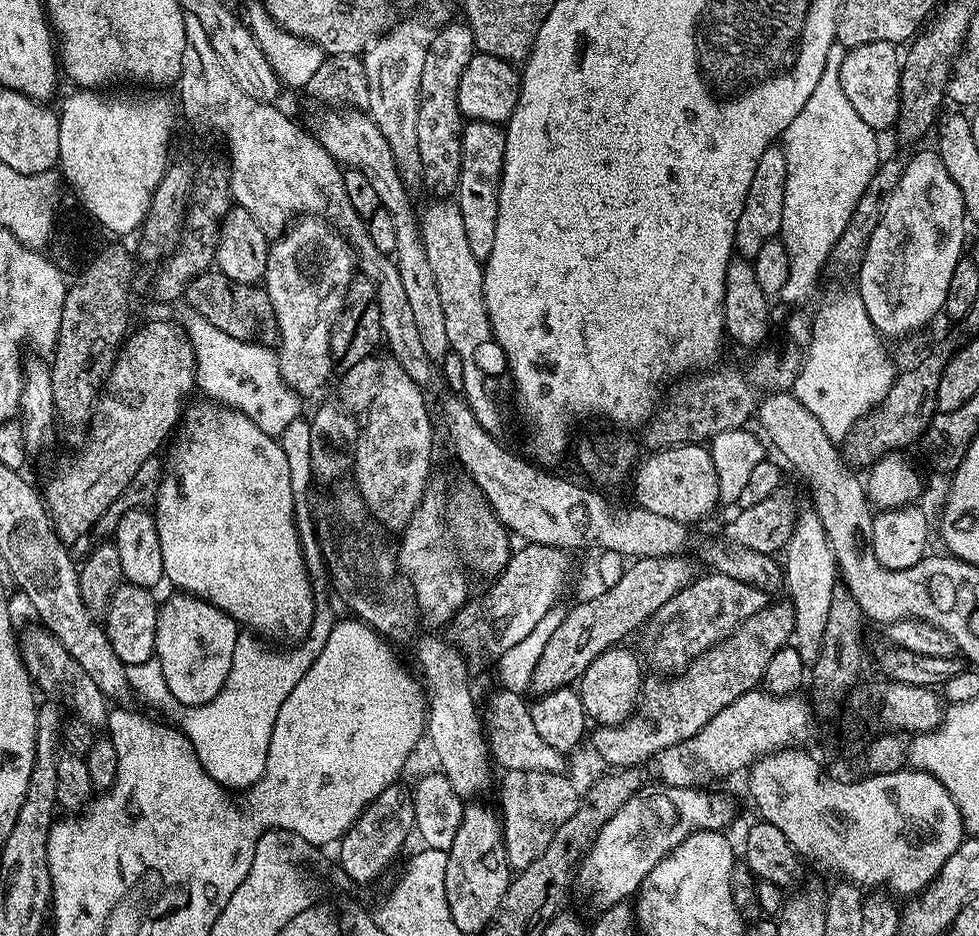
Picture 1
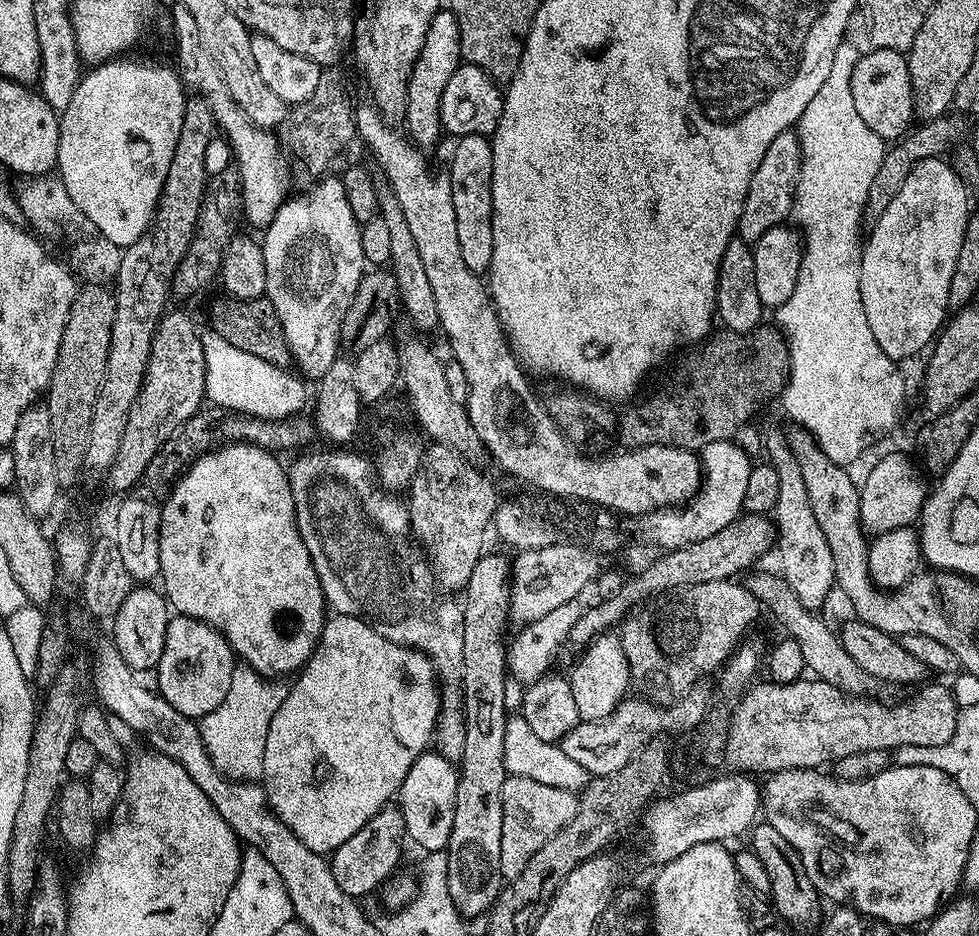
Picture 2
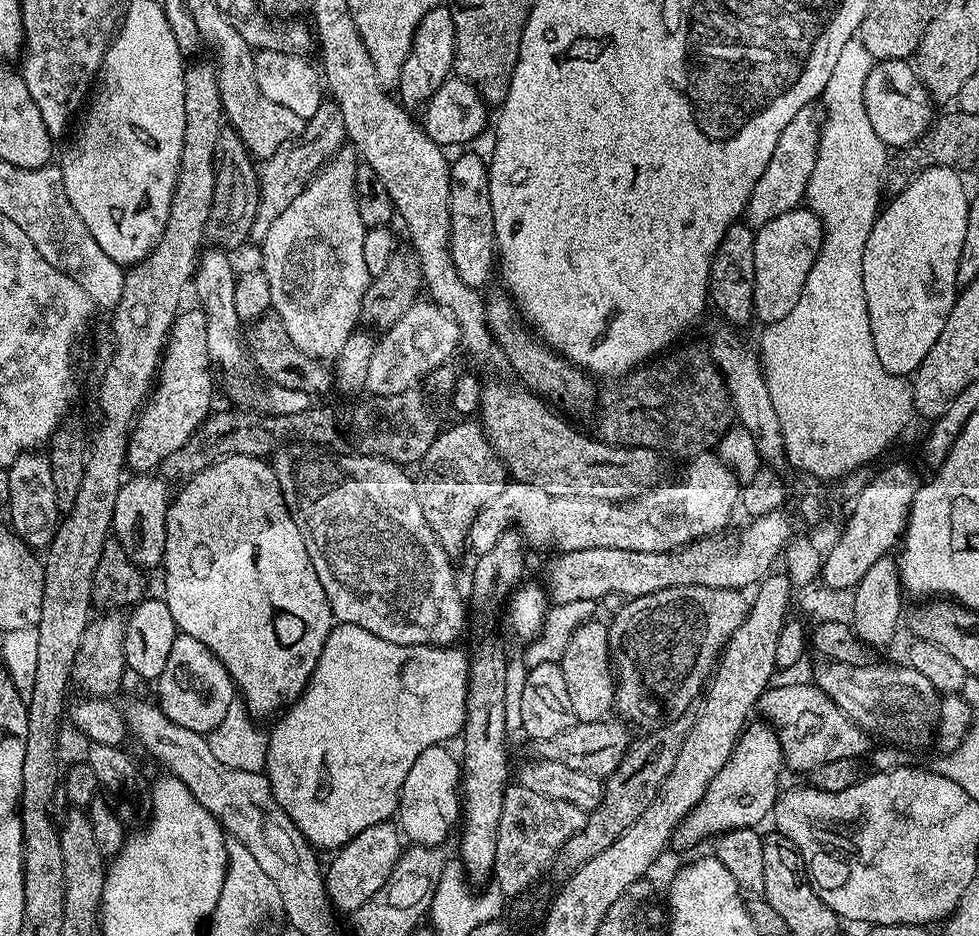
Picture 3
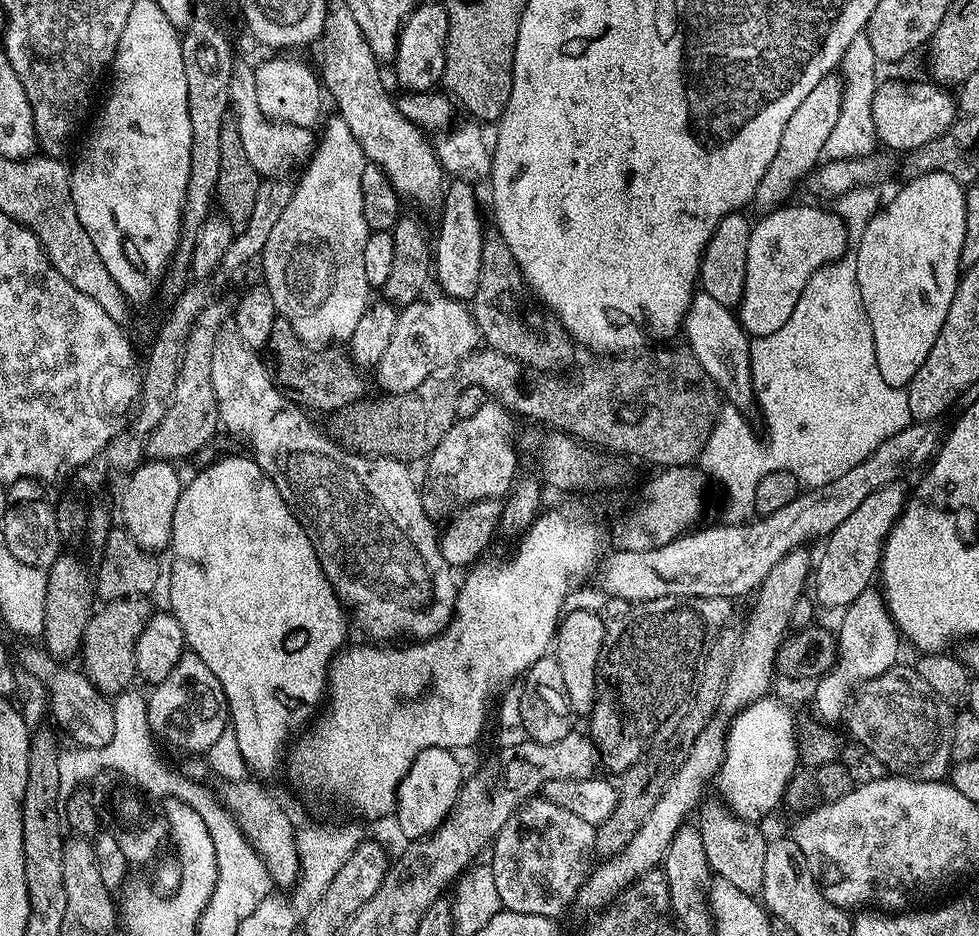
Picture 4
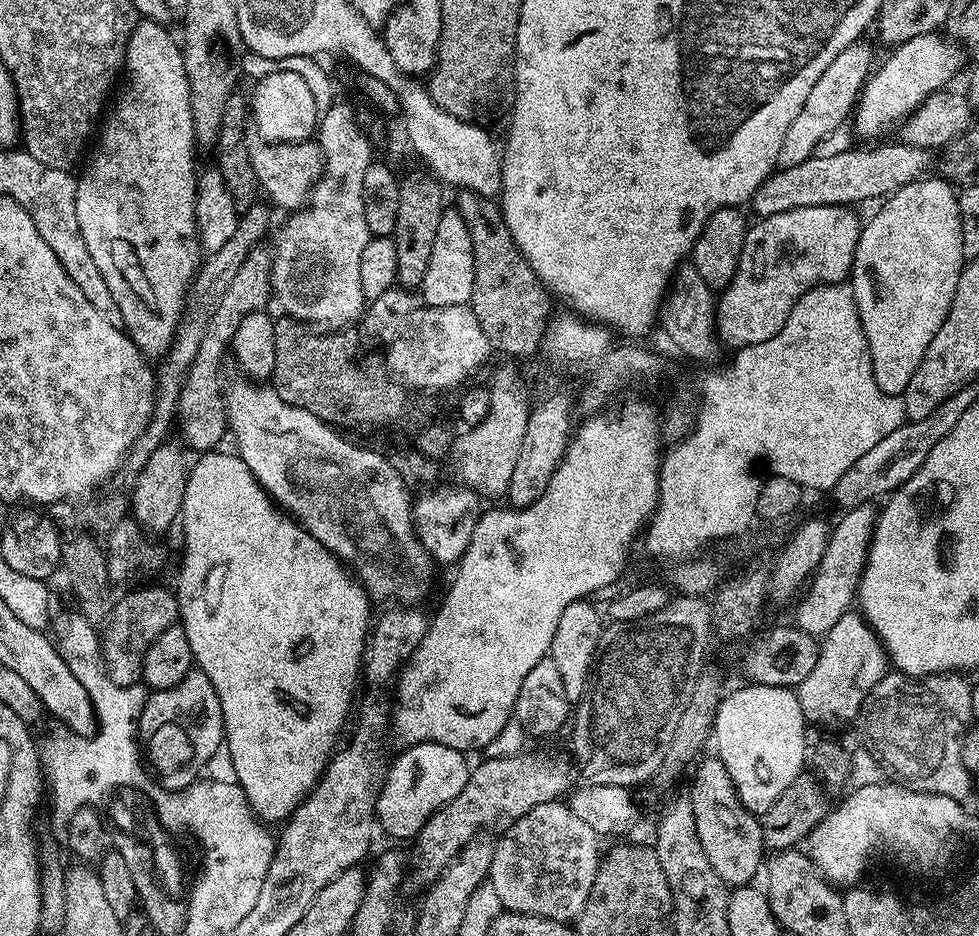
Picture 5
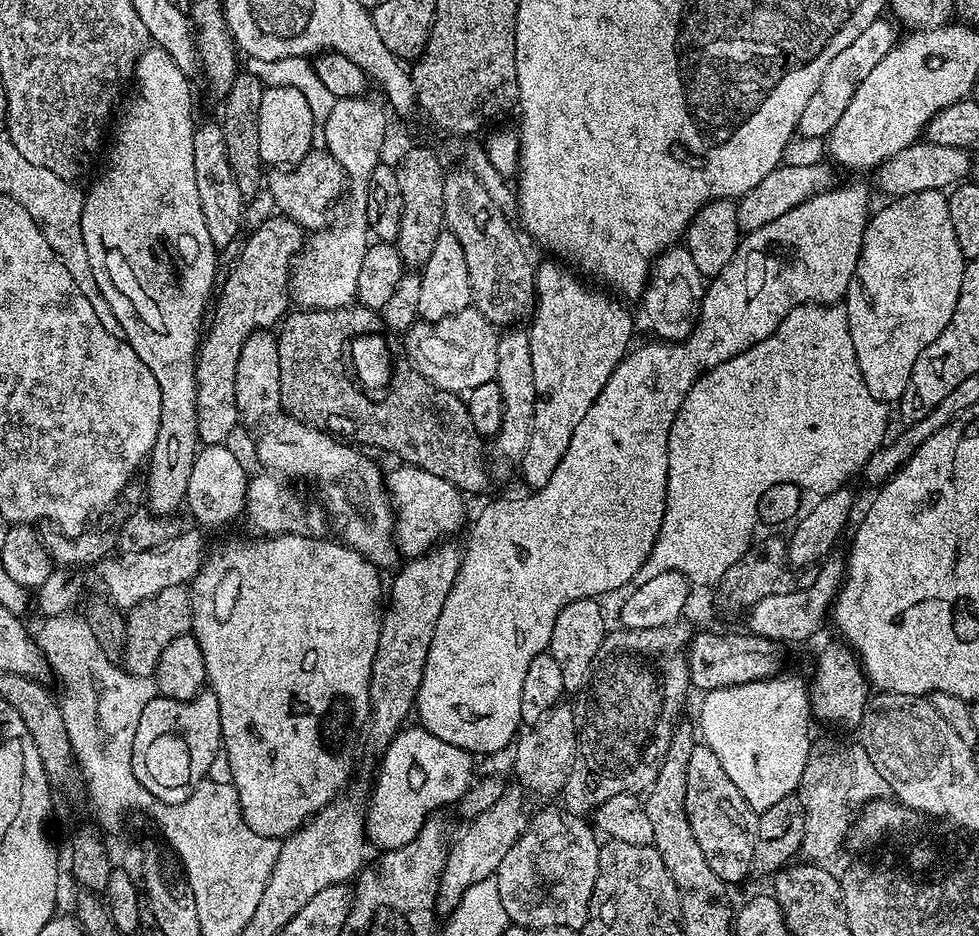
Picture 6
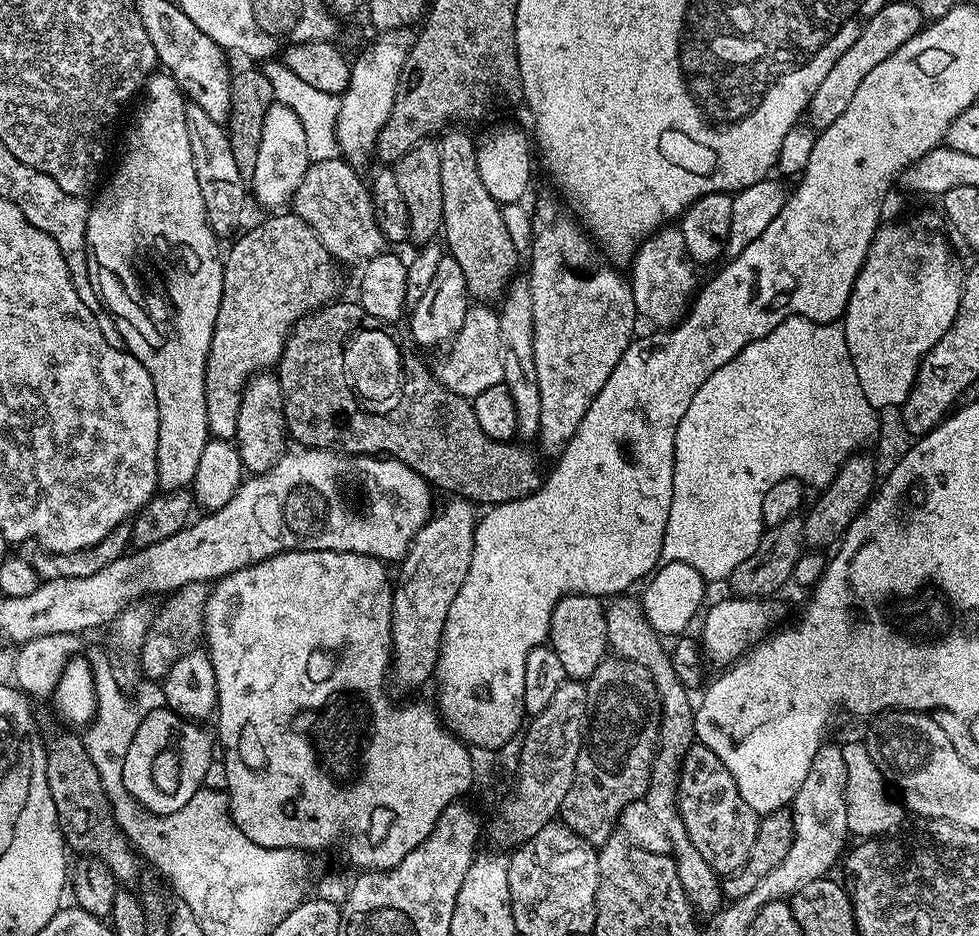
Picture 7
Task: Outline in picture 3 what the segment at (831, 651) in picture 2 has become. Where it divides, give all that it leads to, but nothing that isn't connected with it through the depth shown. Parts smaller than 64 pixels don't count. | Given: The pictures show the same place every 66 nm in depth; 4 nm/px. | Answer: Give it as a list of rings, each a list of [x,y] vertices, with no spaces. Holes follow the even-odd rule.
[[[820,663],[824,664],[816,668],[816,687],[823,690],[859,728],[873,737],[888,735],[904,740],[908,736],[912,748],[922,747],[931,736],[933,739],[942,696],[930,686],[928,679],[918,674],[918,670],[907,666],[899,668],[896,664]]]

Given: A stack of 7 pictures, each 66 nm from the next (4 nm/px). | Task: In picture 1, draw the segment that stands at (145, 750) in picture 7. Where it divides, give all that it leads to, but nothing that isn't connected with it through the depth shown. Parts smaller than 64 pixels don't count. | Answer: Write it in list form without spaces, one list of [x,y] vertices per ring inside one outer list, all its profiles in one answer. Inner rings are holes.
[[[172,594],[168,601],[159,605],[160,613],[158,614],[158,630],[156,631],[156,651],[154,653],[155,659],[160,661],[162,666],[162,674],[166,678],[166,684],[172,694],[173,701],[176,704],[187,704],[189,706],[193,704],[205,704],[210,702],[218,694],[218,690],[222,690],[222,686],[226,682],[226,678],[230,674],[230,662],[234,662],[234,646],[236,645],[236,639],[241,636],[241,629],[238,627],[236,620],[230,618],[221,608],[214,606],[208,600],[201,600],[199,596],[193,596],[191,594]]]

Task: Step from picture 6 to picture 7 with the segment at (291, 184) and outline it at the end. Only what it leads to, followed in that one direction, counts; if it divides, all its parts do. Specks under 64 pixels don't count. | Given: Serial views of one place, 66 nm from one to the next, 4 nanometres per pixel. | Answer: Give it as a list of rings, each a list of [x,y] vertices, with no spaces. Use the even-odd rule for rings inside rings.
[[[343,158],[335,160],[318,160],[309,163],[306,174],[292,197],[290,204],[297,216],[308,223],[318,234],[322,246],[332,255],[333,261],[345,260],[348,264],[359,265],[361,262],[374,258],[380,252],[385,251],[386,241],[382,230],[378,230],[378,222],[374,218],[374,206],[372,205],[372,193],[369,185],[360,181],[360,176],[355,167]]]

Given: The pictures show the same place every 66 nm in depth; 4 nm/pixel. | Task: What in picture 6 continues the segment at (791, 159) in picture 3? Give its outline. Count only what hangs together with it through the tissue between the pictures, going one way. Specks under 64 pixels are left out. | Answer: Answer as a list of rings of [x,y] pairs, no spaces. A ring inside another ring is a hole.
[[[887,19],[870,22],[870,26],[866,26],[866,30],[862,30],[862,34],[858,34],[858,38],[854,38],[854,42],[846,46],[846,50],[842,50],[842,54],[836,55],[830,66],[826,66],[826,74],[822,74],[818,90],[814,90],[810,102],[806,102],[805,108],[802,109],[802,118],[798,118],[796,131],[801,137],[804,135],[808,140],[816,140],[819,136],[820,139],[826,138],[834,130],[834,126],[838,126],[838,118],[842,118],[846,106],[850,106],[854,90],[858,90],[861,82],[870,75],[870,70],[874,70],[874,66],[878,66],[878,62],[882,62],[882,58],[890,54],[890,50],[898,42],[897,25]]]

